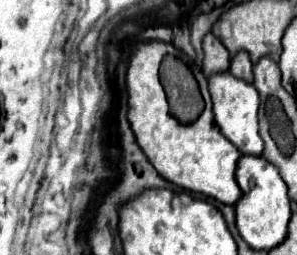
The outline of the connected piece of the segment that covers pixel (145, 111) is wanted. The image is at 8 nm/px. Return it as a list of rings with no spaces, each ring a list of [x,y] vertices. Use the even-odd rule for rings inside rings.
[[[145,41],[145,45],[135,45],[129,65],[127,65],[127,93],[129,93],[129,123],[133,135],[137,137],[137,145],[141,145],[143,153],[149,157],[153,167],[161,177],[175,183],[177,187],[193,193],[201,193],[207,197],[215,197],[221,203],[235,205],[241,197],[241,189],[235,181],[237,169],[237,147],[221,135],[213,121],[211,107],[207,105],[203,113],[193,123],[179,123],[167,109],[165,91],[161,89],[157,63],[173,49],[171,43],[165,41]]]

